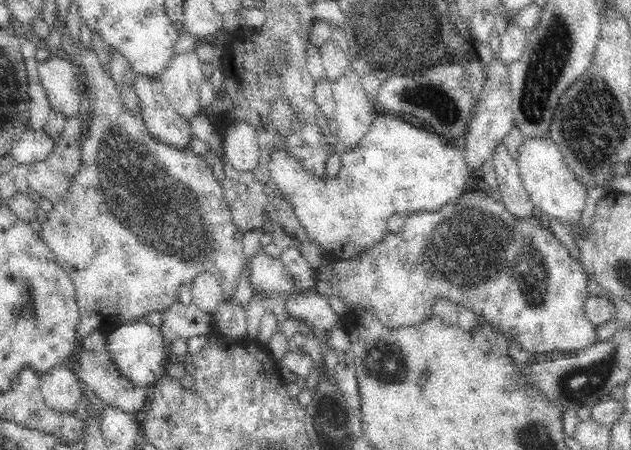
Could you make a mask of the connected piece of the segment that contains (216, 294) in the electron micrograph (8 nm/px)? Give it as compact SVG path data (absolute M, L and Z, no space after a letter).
M209 272L199 274L191 286L193 304L197 305L199 310L213 313L227 299L218 279Z

